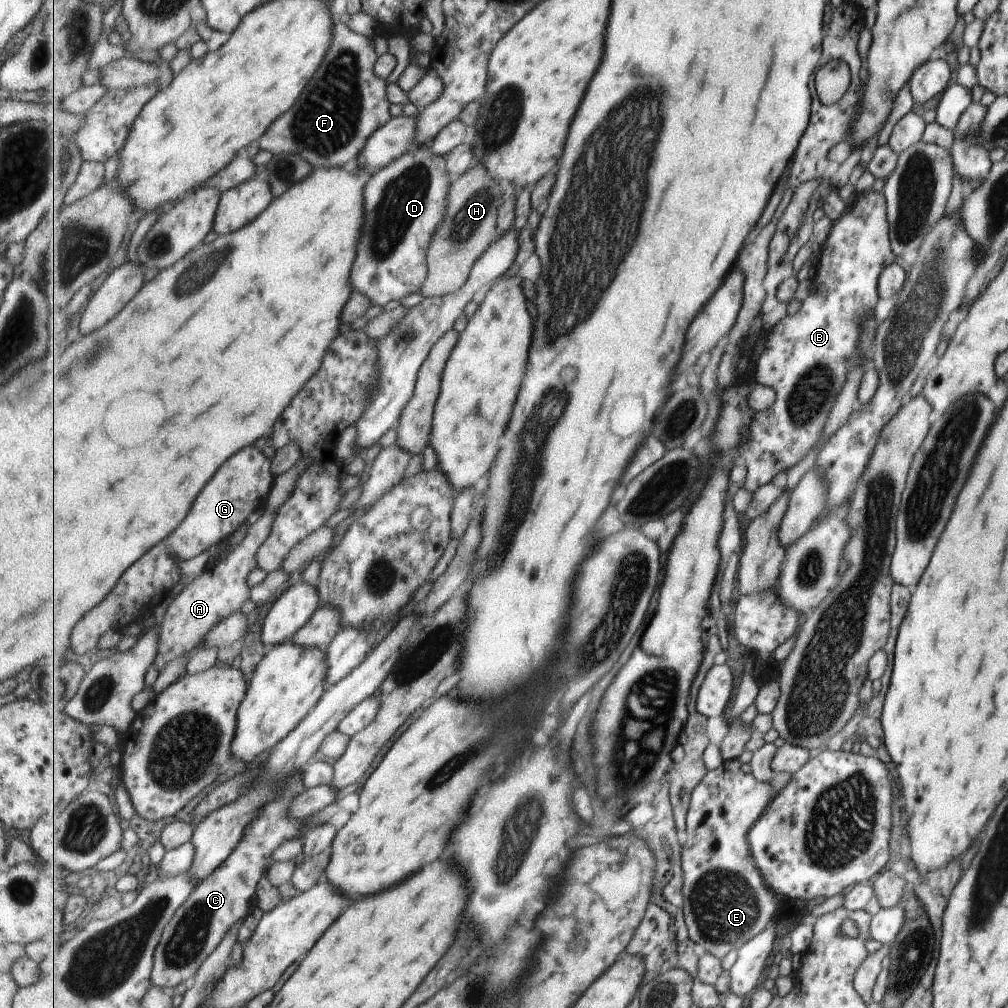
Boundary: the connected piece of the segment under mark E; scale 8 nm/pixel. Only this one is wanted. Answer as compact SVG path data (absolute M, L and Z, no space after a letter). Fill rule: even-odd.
M739 759L710 771L693 792L684 847L685 917L694 941L719 959L764 932L782 904L782 896L768 886L751 843L751 830L776 796L770 781L760 782L750 763Z

